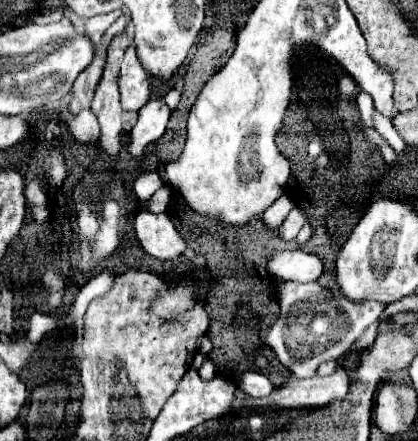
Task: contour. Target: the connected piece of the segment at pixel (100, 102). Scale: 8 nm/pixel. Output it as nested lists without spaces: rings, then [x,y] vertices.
[[[122,30],[120,34],[116,34],[116,38],[112,38],[106,50],[108,56],[106,56],[104,74],[100,78],[96,96],[92,100],[92,112],[96,114],[102,128],[100,144],[110,160],[114,160],[120,152],[122,108],[120,108],[120,92],[118,92],[118,74],[120,74],[120,62],[128,46],[130,46],[128,30]]]

